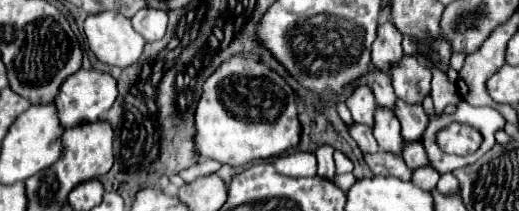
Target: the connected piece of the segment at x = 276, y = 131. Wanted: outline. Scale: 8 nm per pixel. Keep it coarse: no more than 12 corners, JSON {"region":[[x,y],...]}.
{"region":[[231,56],[203,84],[197,154],[229,166],[299,142],[295,94]]}

